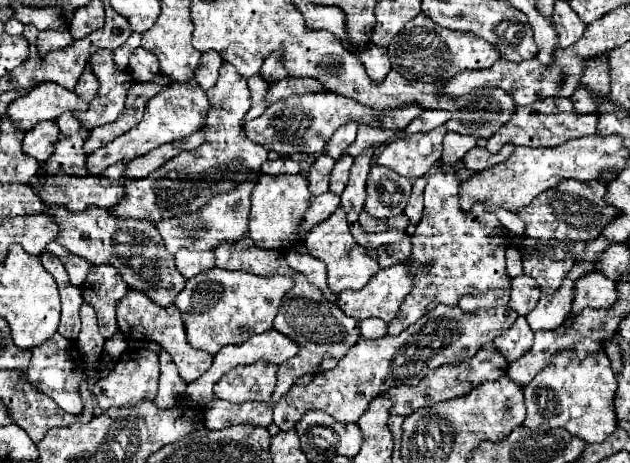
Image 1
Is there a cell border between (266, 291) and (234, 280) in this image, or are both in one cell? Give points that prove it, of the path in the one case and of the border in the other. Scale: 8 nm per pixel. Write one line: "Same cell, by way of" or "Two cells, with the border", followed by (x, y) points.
Same cell, by way of (252, 283)

